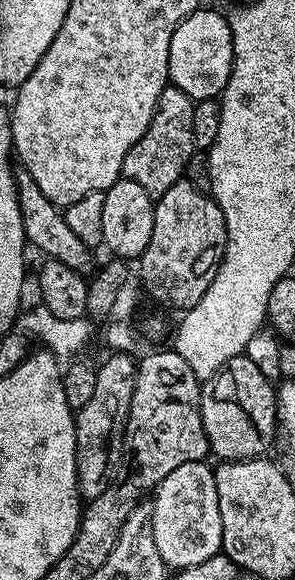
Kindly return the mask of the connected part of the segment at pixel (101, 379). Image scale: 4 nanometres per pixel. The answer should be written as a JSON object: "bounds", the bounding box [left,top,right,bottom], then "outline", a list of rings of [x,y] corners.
{"bounds":[76,350,136,501],"outline":[[[116,350],[105,358],[96,368],[96,381],[94,382],[94,394],[86,406],[82,406],[76,413],[76,480],[80,484],[80,495],[85,501],[98,498],[117,479],[124,460],[124,428],[128,424],[130,414],[130,398],[134,394],[134,382],[136,381],[135,359],[128,357],[124,350]]]}

